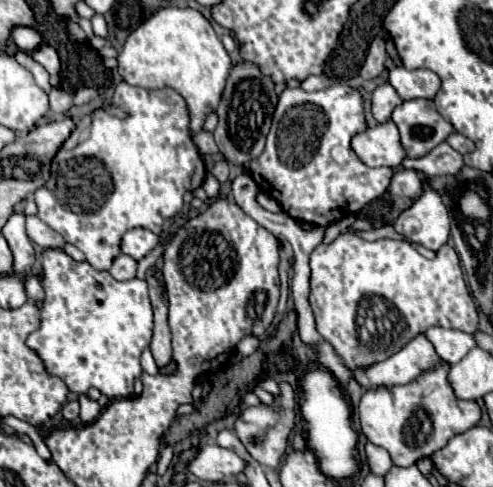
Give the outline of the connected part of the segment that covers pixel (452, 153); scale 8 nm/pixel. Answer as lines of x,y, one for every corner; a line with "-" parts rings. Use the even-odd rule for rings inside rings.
438,144
428,156
422,160
404,160
402,168
422,170
424,174
458,174
464,166
462,154
450,148
450,144
-
410,162
410,164
406,164

